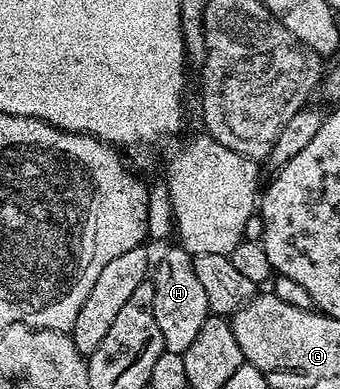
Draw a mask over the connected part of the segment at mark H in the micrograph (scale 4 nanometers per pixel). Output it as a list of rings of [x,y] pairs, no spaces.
[[[184,248],[168,249],[161,255],[157,265],[155,262],[150,277],[154,287],[154,319],[158,319],[158,331],[162,331],[164,348],[170,353],[184,354],[186,347],[194,343],[202,323],[206,323],[210,316],[206,291],[202,288],[198,275],[194,275],[192,258]]]

